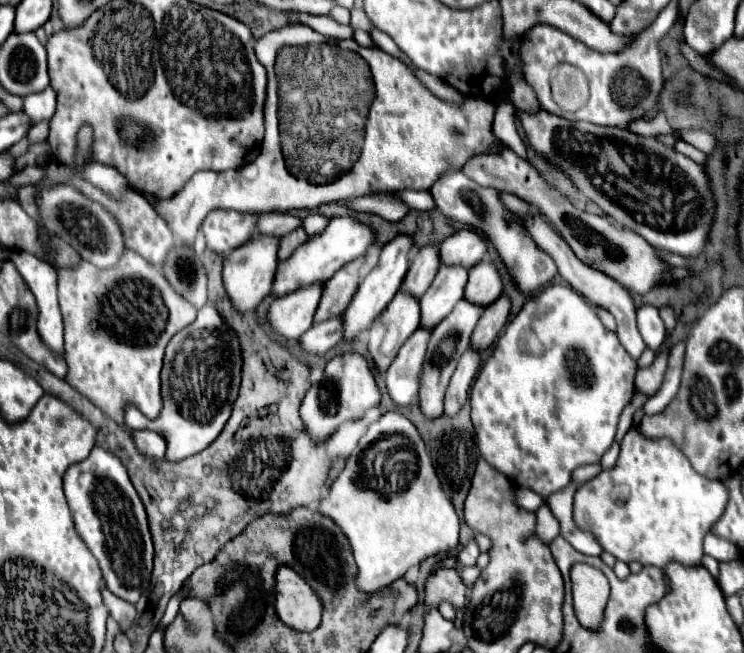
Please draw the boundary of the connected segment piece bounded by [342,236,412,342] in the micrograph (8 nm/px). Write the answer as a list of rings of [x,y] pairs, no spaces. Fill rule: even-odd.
[[[396,236],[394,240],[390,240],[380,254],[378,266],[374,266],[368,276],[360,282],[356,294],[352,296],[344,316],[342,316],[342,326],[344,326],[344,342],[352,342],[362,330],[368,330],[370,324],[374,322],[374,318],[390,304],[390,300],[394,298],[394,294],[400,290],[400,284],[404,280],[404,274],[408,270],[408,250],[412,248],[412,240],[408,236]]]

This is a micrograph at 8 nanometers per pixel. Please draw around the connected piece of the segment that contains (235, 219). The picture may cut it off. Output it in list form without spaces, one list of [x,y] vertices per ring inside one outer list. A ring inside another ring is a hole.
[[[212,210],[202,222],[202,234],[206,248],[216,254],[228,254],[236,246],[242,246],[254,234],[256,216],[240,214],[234,210]]]

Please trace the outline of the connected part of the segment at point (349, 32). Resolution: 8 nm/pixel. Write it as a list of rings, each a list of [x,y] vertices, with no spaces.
[[[296,14],[296,20],[314,28],[316,32],[324,34],[324,36],[330,36],[330,38],[354,38],[354,30],[352,26],[344,26],[344,24],[338,24],[334,18],[330,16],[310,16],[310,14]]]

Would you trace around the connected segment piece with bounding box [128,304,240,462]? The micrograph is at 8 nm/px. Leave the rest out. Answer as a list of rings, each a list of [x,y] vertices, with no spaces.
[[[212,304],[198,310],[198,318],[180,330],[166,346],[162,368],[162,410],[156,420],[142,416],[136,408],[128,408],[134,420],[130,428],[152,430],[166,440],[166,460],[178,462],[202,452],[222,432],[230,418],[232,404],[240,386],[240,348],[232,328],[226,328]]]

